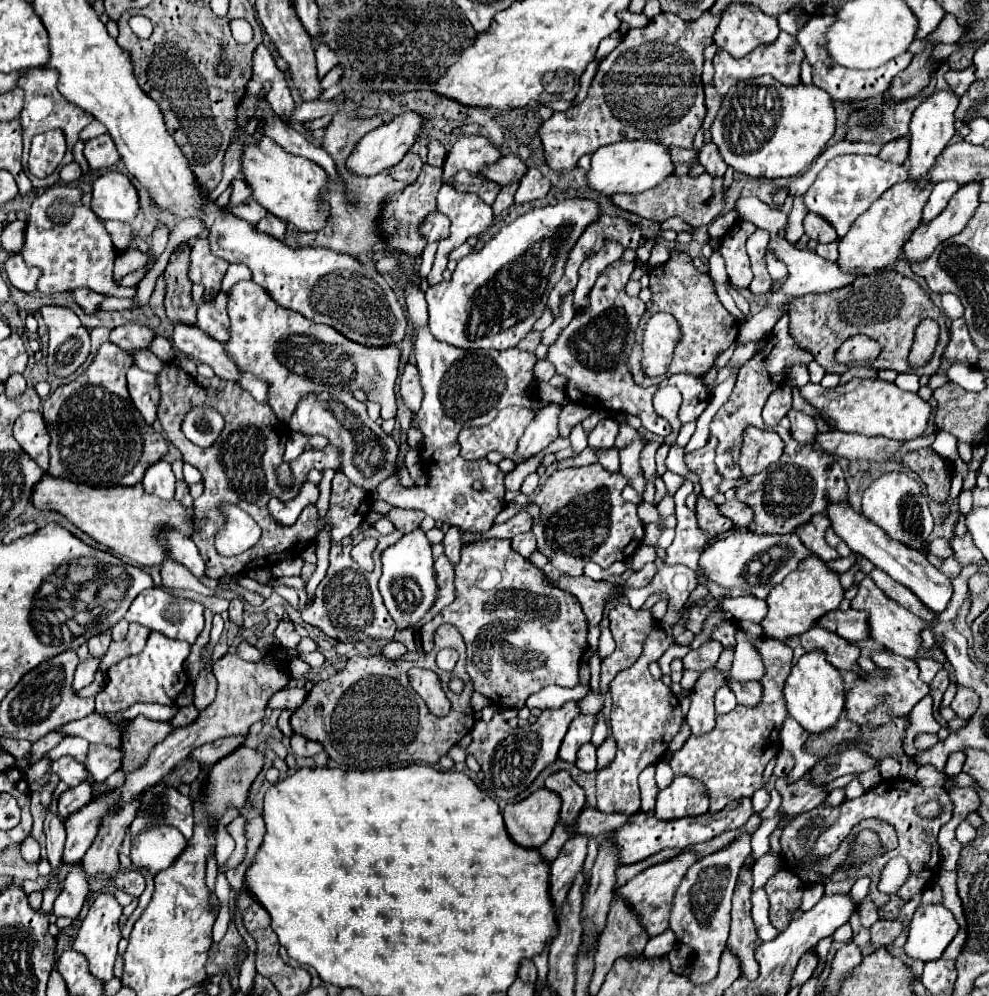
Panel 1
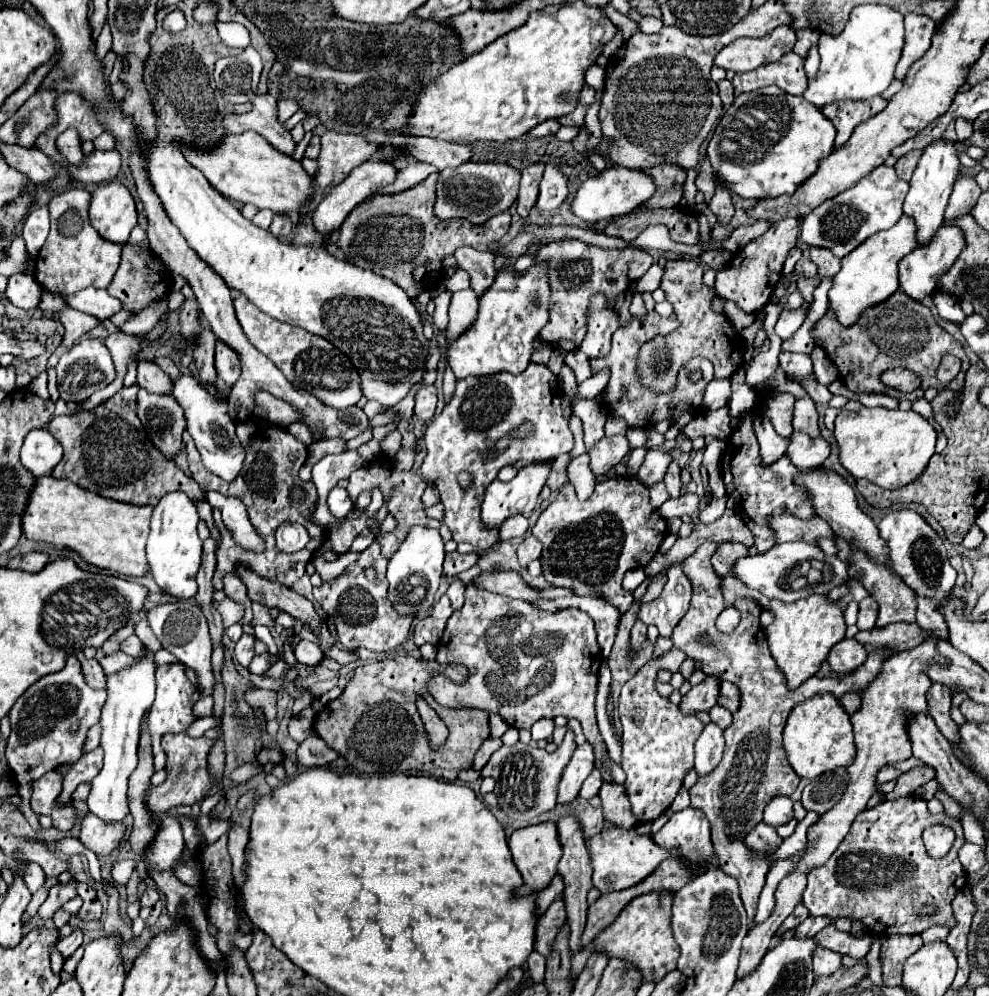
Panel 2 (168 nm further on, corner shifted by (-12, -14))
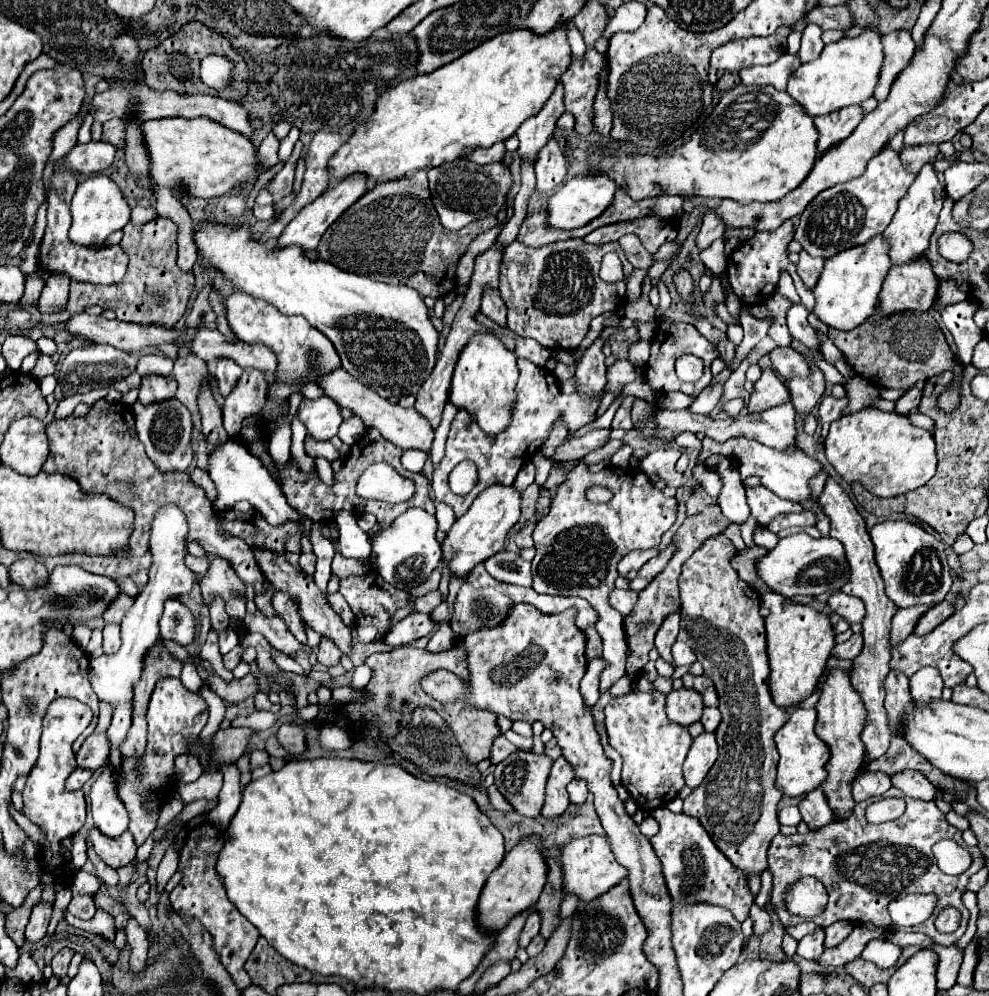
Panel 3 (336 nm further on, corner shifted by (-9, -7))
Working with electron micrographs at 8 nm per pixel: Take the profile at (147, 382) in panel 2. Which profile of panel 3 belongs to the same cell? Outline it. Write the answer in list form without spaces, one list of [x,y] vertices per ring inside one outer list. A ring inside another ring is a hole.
[[[146,374],[146,376],[142,376],[138,398],[142,404],[152,404],[156,400],[174,398],[174,392],[176,392],[176,380],[174,378]]]

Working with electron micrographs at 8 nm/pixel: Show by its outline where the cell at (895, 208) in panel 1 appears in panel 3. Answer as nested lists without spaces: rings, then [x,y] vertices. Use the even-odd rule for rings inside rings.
[[[882,234],[874,236],[874,240],[868,240],[866,244],[848,248],[846,252],[838,252],[836,256],[828,258],[820,274],[820,280],[814,288],[814,296],[816,296],[814,314],[826,326],[832,326],[836,330],[856,328],[878,310],[882,282],[890,266],[892,266],[890,244],[888,240],[884,240]]]

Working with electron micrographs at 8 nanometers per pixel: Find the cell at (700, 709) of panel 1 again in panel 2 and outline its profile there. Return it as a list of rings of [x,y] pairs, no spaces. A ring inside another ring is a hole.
[[[715,723],[705,725],[695,743],[695,771],[699,777],[711,773],[719,765],[719,759],[723,757],[723,747],[723,729],[719,729]]]

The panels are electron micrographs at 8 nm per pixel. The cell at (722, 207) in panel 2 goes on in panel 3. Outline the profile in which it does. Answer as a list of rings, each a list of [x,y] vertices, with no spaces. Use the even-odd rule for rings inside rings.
[[[712,210],[704,216],[702,220],[702,226],[700,226],[700,232],[696,236],[696,242],[698,242],[698,248],[706,248],[710,246],[716,238],[722,238],[726,232],[726,224],[724,220]]]

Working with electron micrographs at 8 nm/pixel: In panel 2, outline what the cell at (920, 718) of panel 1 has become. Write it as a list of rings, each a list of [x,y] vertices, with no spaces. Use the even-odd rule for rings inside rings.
[[[939,787],[939,793],[937,793],[937,799],[943,803],[943,807],[945,807],[945,815],[947,815],[947,817],[961,819],[961,815],[959,815],[961,807],[959,807],[959,803],[955,803],[955,799],[951,799],[941,787]]]

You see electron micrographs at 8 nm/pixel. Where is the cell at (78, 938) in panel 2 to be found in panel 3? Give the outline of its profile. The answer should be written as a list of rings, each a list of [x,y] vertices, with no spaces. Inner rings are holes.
[[[62,948],[62,950],[58,950],[56,956],[52,958],[52,970],[54,970],[54,974],[56,974],[58,978],[64,978],[64,976],[66,976],[66,970],[68,970],[68,964],[70,964],[72,956],[74,956],[74,952],[72,952],[70,948]]]

